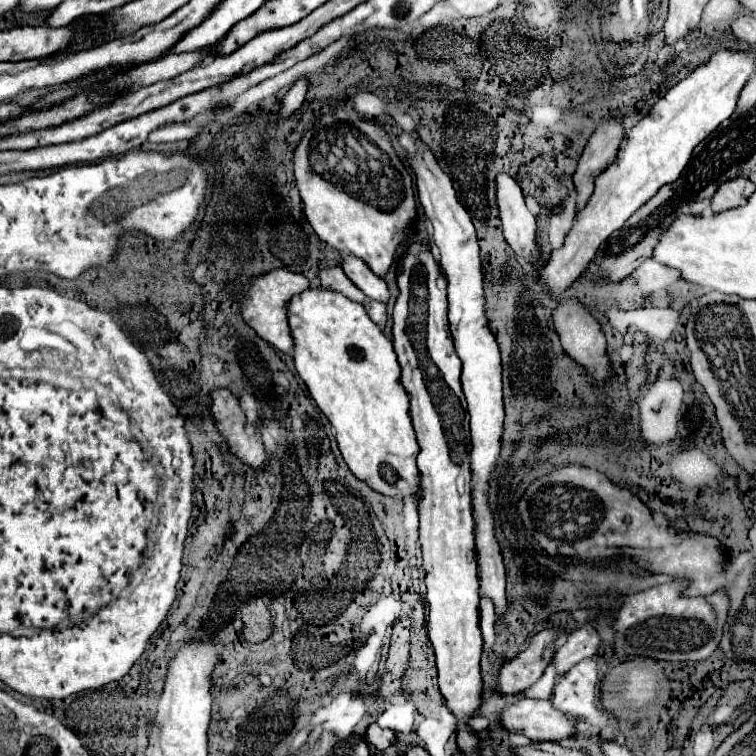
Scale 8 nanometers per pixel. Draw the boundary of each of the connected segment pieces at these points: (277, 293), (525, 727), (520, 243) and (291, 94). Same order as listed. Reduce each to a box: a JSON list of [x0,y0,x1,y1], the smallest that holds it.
[[234,269,310,353],[500,699,574,741],[496,173,540,261],[282,79,308,117]]

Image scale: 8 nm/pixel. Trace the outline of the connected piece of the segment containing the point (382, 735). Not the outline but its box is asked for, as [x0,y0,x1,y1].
[366,723,396,751]

